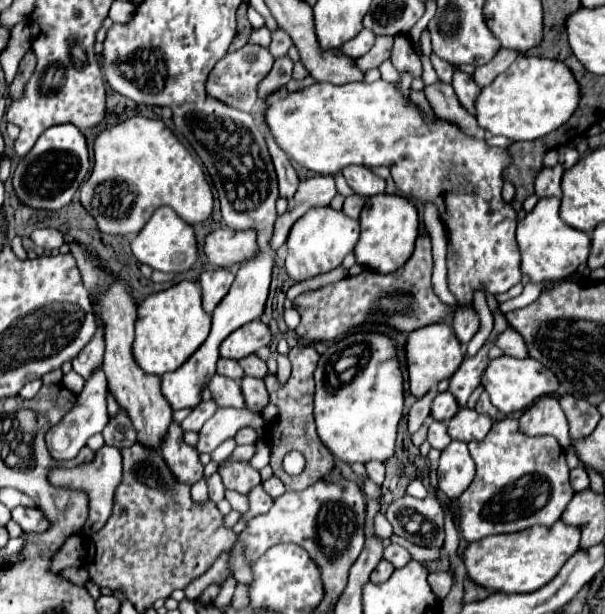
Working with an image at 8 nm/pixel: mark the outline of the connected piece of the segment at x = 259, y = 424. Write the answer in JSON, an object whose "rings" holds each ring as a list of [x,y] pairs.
{"rings":[[[220,407],[214,413],[214,417],[210,421],[206,421],[204,427],[200,429],[200,441],[196,445],[196,451],[198,453],[212,453],[220,443],[234,437],[238,433],[238,429],[245,426],[254,427],[258,431],[260,439],[266,437],[268,423],[260,415],[252,415],[250,409],[236,411],[232,407],[224,407],[224,409]]]}

